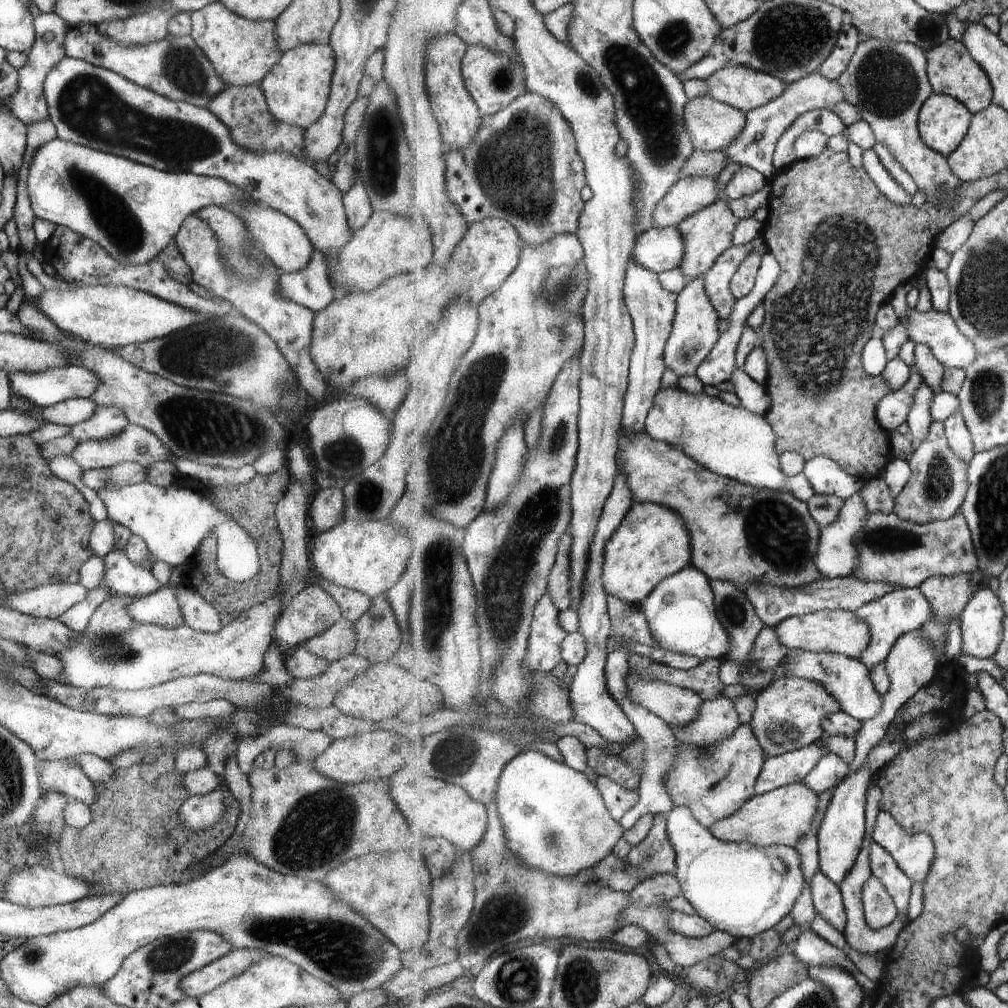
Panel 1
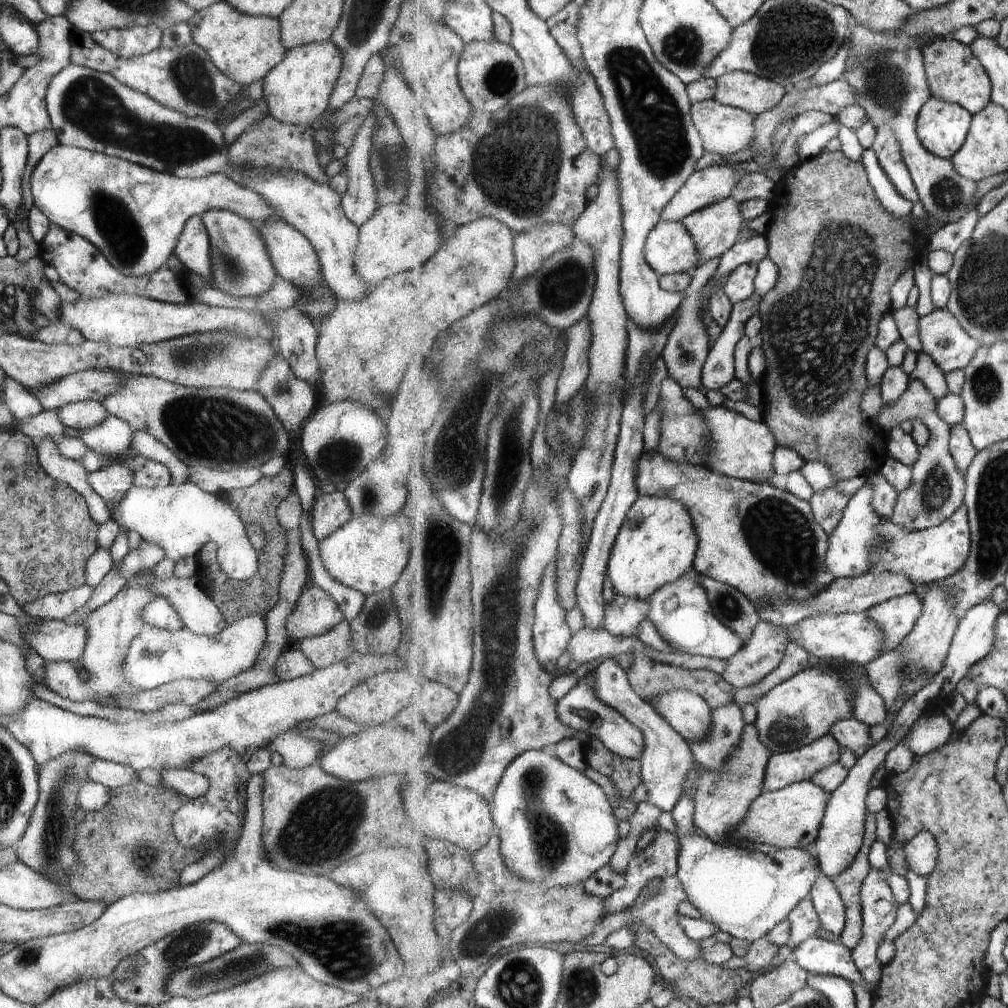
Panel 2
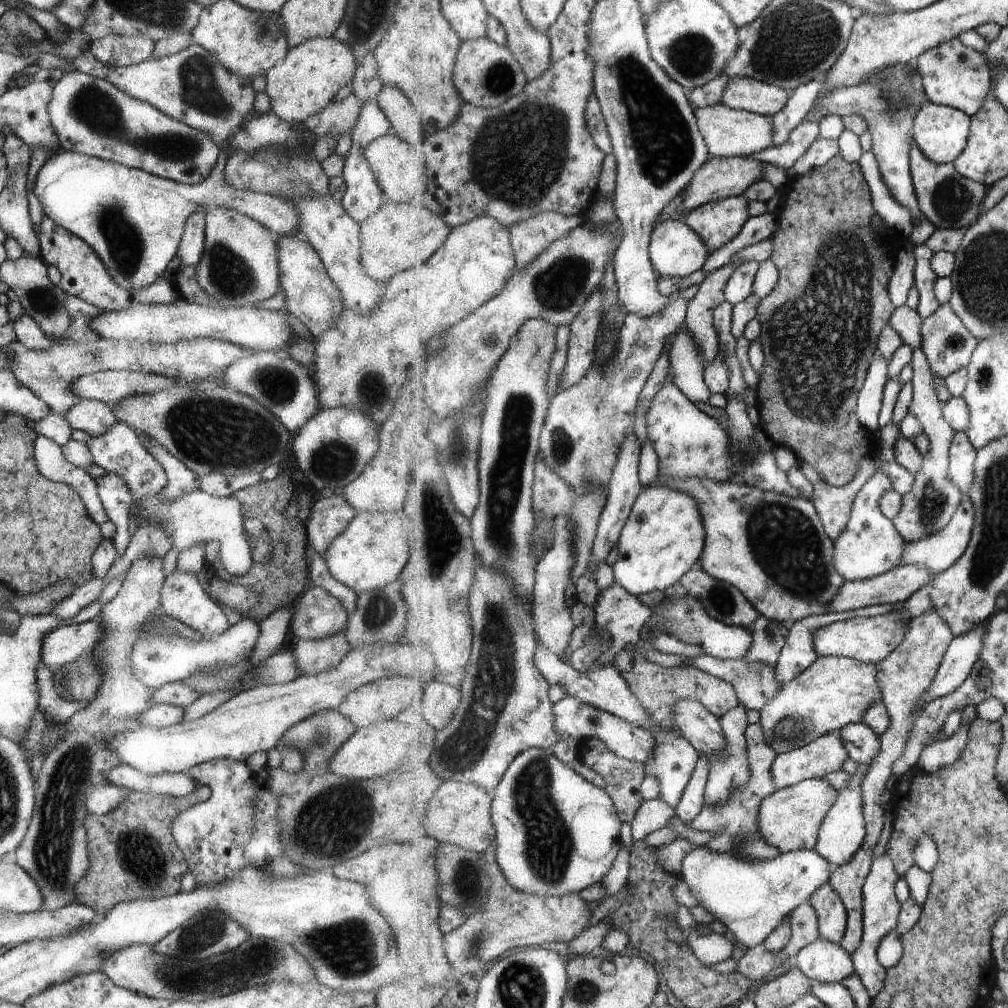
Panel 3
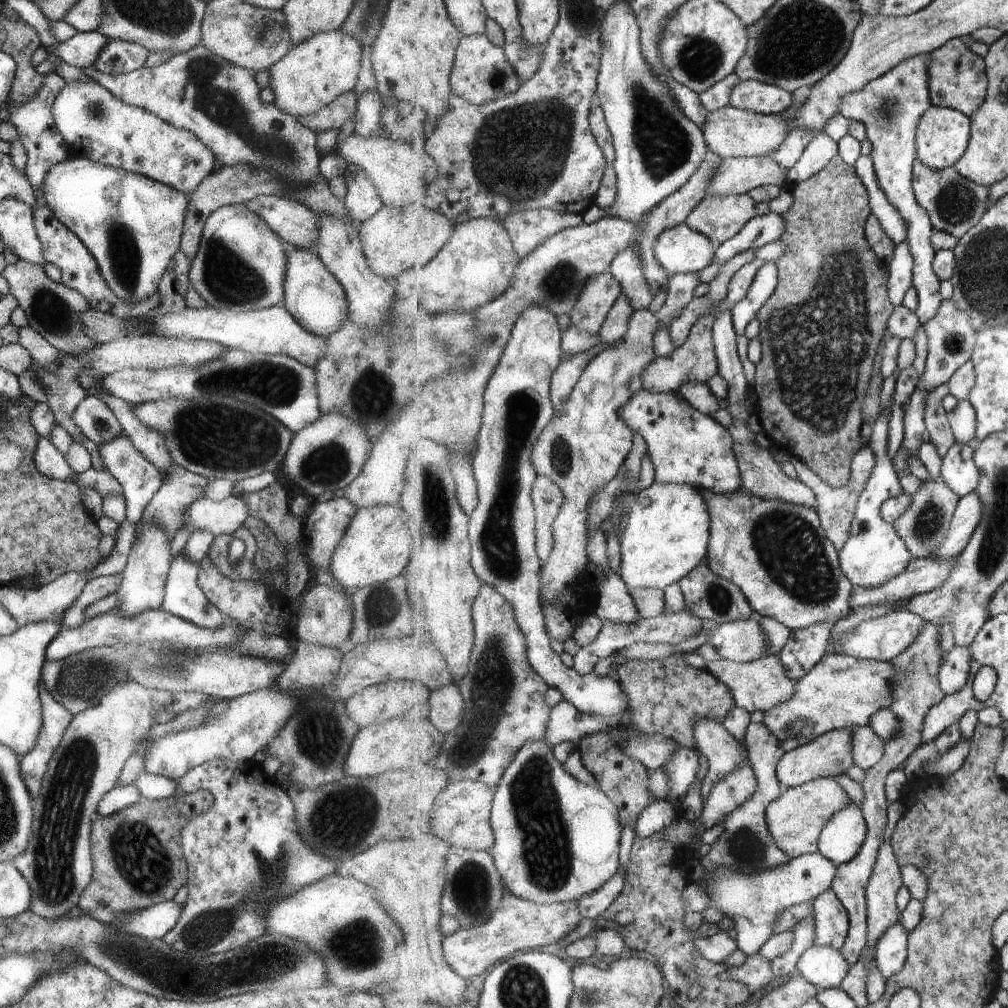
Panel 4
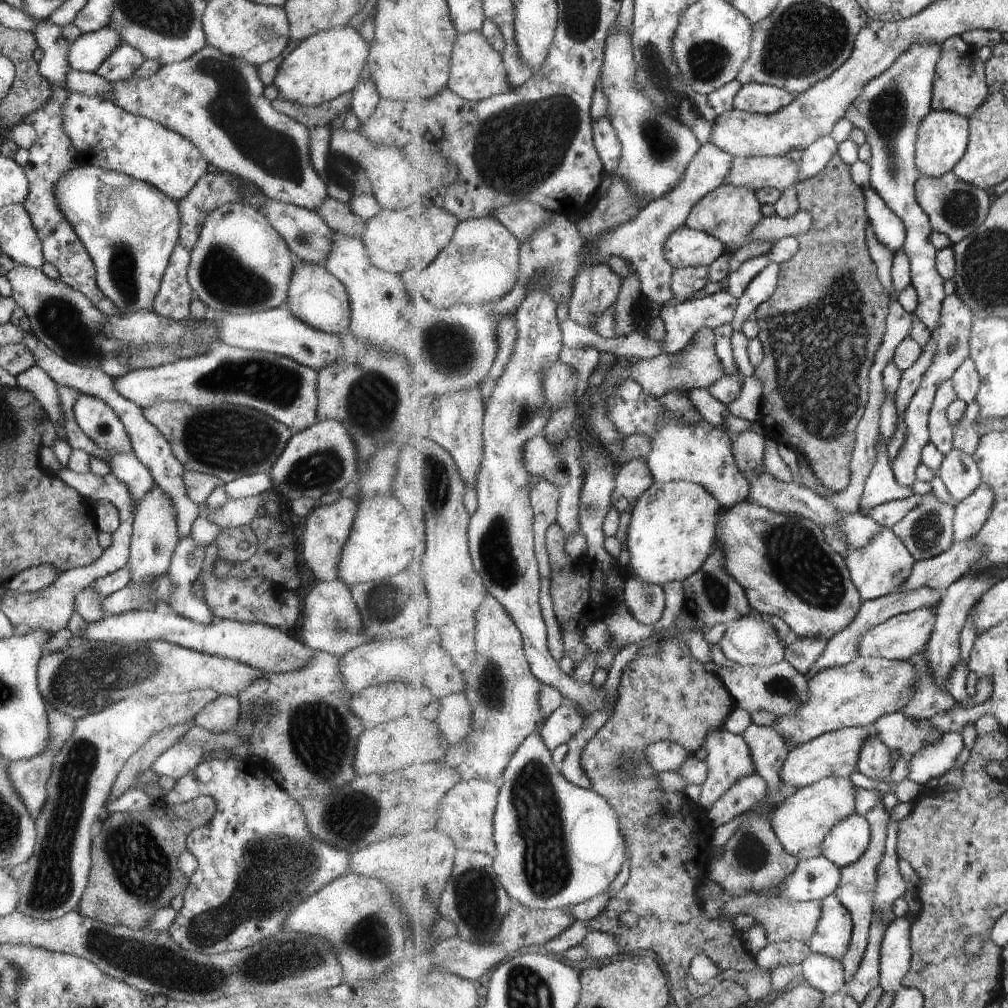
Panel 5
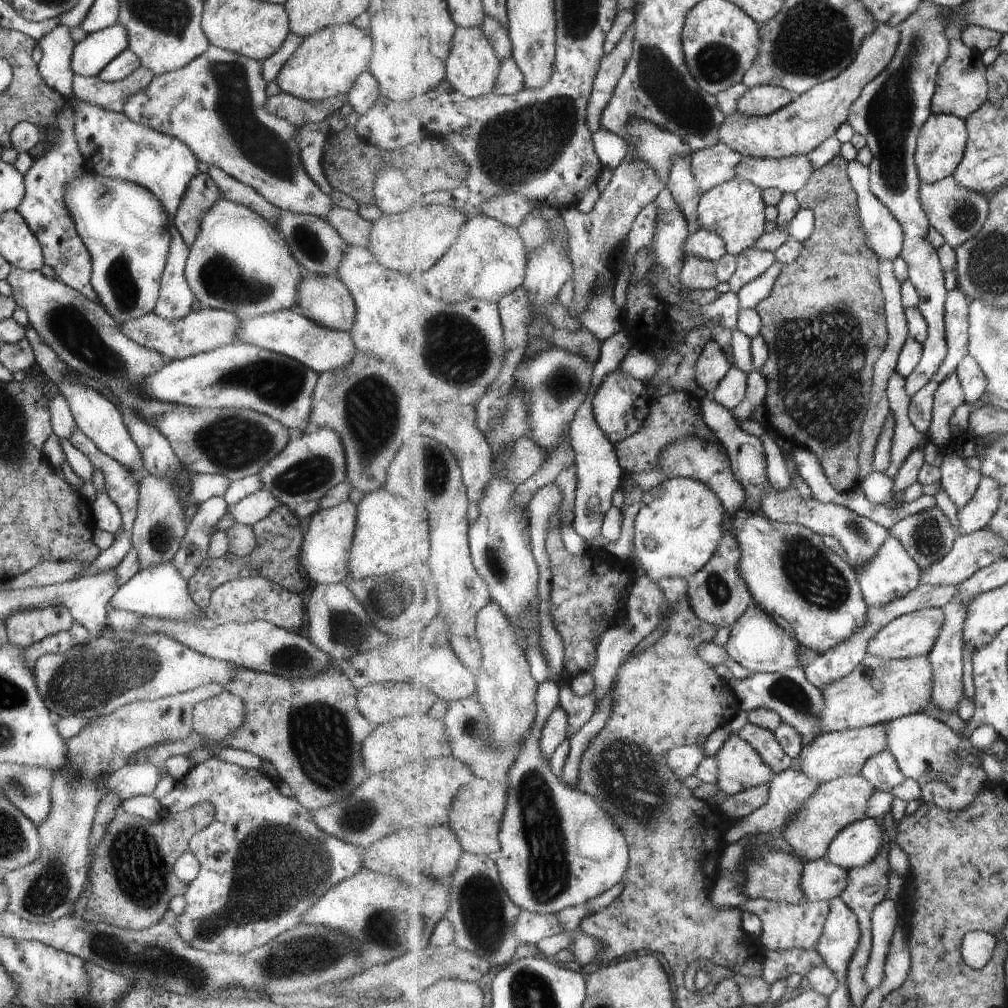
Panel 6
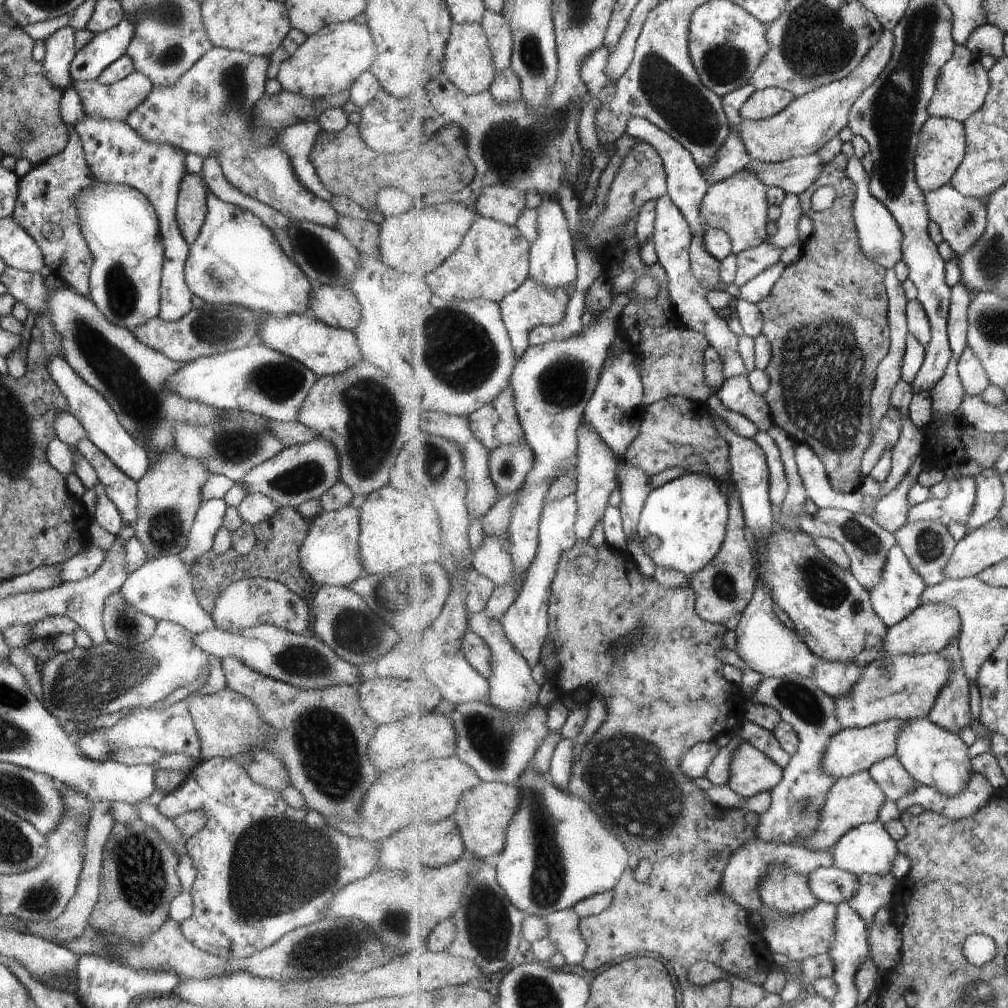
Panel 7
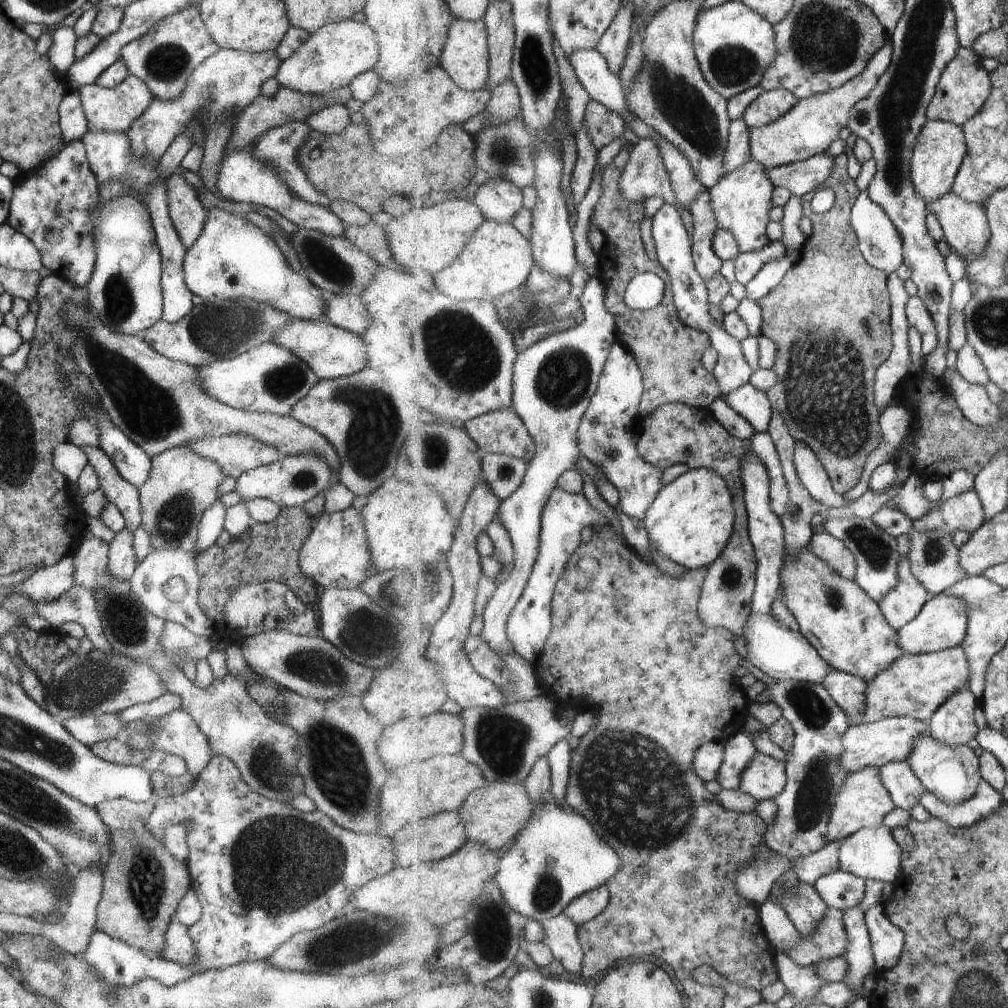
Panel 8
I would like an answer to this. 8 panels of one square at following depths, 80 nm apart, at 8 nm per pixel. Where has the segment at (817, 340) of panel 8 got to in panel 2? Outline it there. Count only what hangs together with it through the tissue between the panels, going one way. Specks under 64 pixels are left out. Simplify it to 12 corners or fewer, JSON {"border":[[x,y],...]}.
{"border":[[841,150],[770,204],[761,420],[841,481],[891,289],[924,244]]}

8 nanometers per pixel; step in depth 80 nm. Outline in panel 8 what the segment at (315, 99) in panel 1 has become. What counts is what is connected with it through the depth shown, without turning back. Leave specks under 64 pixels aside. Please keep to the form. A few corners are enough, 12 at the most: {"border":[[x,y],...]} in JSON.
{"border":[[364,21],[318,28],[281,61],[275,80],[325,94],[372,69]]}

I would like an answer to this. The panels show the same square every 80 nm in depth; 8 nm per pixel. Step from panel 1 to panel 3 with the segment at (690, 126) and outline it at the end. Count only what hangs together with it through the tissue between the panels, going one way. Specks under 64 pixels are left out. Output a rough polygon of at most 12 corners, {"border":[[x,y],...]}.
{"border":[[725,103],[694,110],[711,157],[775,147],[772,117]]}

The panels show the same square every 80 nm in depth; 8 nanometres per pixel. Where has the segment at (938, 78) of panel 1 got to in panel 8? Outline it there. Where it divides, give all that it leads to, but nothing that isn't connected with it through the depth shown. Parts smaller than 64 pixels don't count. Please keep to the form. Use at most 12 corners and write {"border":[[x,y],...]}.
{"border":[[975,50],[943,71],[929,121],[963,127],[992,93]]}

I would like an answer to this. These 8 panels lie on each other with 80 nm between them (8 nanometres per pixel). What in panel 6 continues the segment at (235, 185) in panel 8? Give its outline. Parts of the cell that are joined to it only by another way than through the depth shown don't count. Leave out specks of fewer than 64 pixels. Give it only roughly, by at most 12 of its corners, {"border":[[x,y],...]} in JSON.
{"border":[[209,45],[122,113],[279,210],[323,219],[262,61]]}

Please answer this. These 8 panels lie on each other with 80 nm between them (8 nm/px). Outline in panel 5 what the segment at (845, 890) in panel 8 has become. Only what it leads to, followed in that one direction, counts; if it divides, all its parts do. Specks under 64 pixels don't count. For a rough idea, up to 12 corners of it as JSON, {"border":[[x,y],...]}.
{"border":[[821,854],[799,861],[771,897],[822,901],[842,868]]}

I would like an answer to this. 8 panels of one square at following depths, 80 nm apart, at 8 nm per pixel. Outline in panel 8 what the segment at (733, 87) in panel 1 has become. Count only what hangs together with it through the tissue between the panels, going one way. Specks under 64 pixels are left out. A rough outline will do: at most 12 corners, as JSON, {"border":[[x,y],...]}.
{"border":[[787,89],[765,91],[745,111],[750,129],[785,117],[799,101]]}

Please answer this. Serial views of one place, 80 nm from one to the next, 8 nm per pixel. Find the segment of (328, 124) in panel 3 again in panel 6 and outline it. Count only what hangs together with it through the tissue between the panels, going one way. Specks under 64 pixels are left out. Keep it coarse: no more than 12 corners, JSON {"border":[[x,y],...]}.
{"border":[[280,90],[262,102],[274,117],[298,127],[325,120],[347,100],[341,93],[304,101]]}

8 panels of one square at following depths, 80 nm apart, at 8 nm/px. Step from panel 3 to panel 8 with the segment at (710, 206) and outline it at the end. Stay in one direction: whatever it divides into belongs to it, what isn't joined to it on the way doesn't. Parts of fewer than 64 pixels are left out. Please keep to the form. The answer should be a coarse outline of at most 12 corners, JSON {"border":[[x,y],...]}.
{"border":[[758,160],[709,192],[743,253],[770,242],[774,182]]}

